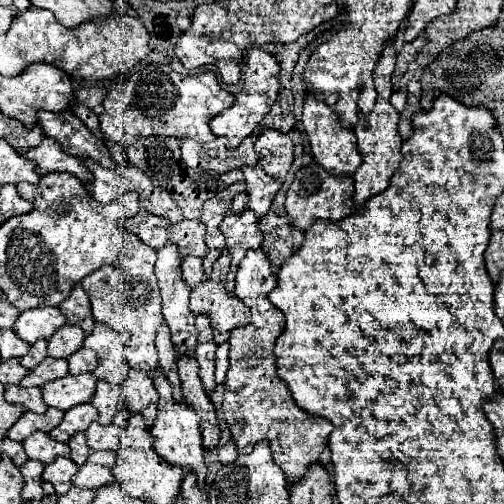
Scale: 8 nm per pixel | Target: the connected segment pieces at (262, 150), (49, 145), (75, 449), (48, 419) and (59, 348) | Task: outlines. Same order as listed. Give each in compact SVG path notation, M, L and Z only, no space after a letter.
M264 129L258 139L256 139L256 153L258 153L258 163L254 167L244 165L244 181L246 181L246 195L248 195L248 207L258 215L258 219L262 215L266 215L266 211L272 205L274 195L278 193L278 189L282 187L290 167L292 167L292 155L294 155L294 145L292 139L276 129Z
M44 137L38 147L24 151L24 157L30 161L36 161L38 175L52 173L52 171L68 171L68 173L76 175L82 183L90 183L90 179L92 179L90 171L82 165L82 161L78 157L64 153L60 149L60 145L50 137Z
M76 433L74 437L70 437L68 445L70 445L70 459L72 459L74 463L82 465L82 463L88 459L88 453L90 453L90 449L88 449L88 445L86 445L84 433Z
M48 407L44 415L38 415L34 411L26 411L8 431L8 437L14 439L14 441L24 441L28 435L32 435L34 431L44 431L48 433L50 429L54 429L60 421L62 421L62 411L60 409L54 409L54 407Z
M64 325L48 339L48 355L50 357L70 357L74 351L82 347L84 331L78 325Z

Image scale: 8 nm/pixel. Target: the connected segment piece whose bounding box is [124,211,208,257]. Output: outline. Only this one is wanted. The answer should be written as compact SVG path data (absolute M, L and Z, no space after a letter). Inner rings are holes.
M138 211L134 217L126 219L124 225L152 249L158 249L164 243L176 243L182 257L206 257L208 253L208 247L204 243L206 225L200 219L182 219L180 223L170 223L160 215Z

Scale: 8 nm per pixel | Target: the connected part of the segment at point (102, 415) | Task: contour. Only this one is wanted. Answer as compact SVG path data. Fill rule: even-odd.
M104 379L98 381L96 385L96 393L92 397L92 405L98 409L98 423L108 425L112 423L116 411L118 411L118 403L120 403L120 387L112 385Z

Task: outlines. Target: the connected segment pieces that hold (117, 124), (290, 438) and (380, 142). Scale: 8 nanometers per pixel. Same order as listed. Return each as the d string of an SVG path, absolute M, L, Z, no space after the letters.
M152 63L144 71L132 73L126 81L112 85L100 115L100 129L106 139L124 147L136 143L146 135L170 135L192 137L194 141L212 141L216 135L210 131L210 119L234 103L234 95L224 91L214 73L180 75L170 65Z
M250 249L240 261L236 273L236 297L244 301L252 311L252 321L246 327L230 331L230 369L226 375L226 393L222 403L222 417L226 419L236 447L240 453L250 453L252 445L266 439L270 441L276 463L286 473L288 483L306 473L308 465L318 461L322 449L332 433L332 423L316 415L306 415L300 409L288 389L288 383L276 375L276 357L272 353L274 343L284 327L284 315L268 301L268 293L276 287L276 273L270 259L262 249Z
M390 41L390 47L386 47L386 51L382 53L380 63L376 65L376 75L374 75L374 83L376 83L376 105L372 109L372 113L354 127L354 133L358 137L358 151L362 155L362 165L358 167L358 171L354 173L354 205L362 207L370 197L386 191L390 177L396 173L396 169L400 167L402 155L400 155L400 147L402 147L402 137L398 135L398 111L392 107L390 103L390 95L392 95L392 73L394 73L394 63L396 63L396 51L394 51L394 41Z

